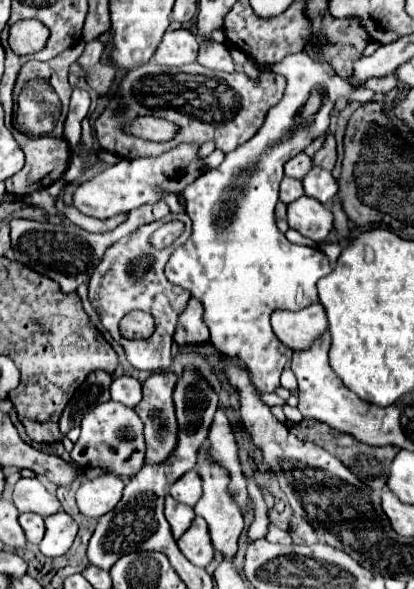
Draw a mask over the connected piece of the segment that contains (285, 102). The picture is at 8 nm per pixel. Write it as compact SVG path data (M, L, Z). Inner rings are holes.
M305 51L287 55L281 63L271 67L275 73L283 75L287 79L287 89L283 99L271 107L267 113L267 119L263 127L257 131L253 139L225 155L225 161L217 169L205 171L195 183L187 185L183 189L183 199L187 203L187 215L193 221L193 233L187 239L185 245L177 247L173 255L169 257L165 265L165 275L171 283L189 289L195 299L199 299L205 307L205 321L211 331L211 343L215 349L219 349L225 355L241 359L251 375L253 385L261 391L275 391L279 387L279 375L285 367L285 363L291 359L291 349L283 347L279 337L271 329L271 313L275 309L289 309L299 311L311 303L317 301L317 281L331 273L329 259L325 253L321 253L315 247L301 247L287 241L287 237L277 229L275 219L275 205L279 201L279 183L283 179L283 165L301 153L305 145L315 141L317 137L325 135L329 129L329 117L335 107L335 101L339 97L351 97L359 103L367 103L373 99L373 91L353 87L345 79L341 79L335 69L329 63L317 61L309 57ZM317 91L323 95L323 103L319 111L313 115L311 121L301 119L301 111L311 97L311 93Z

